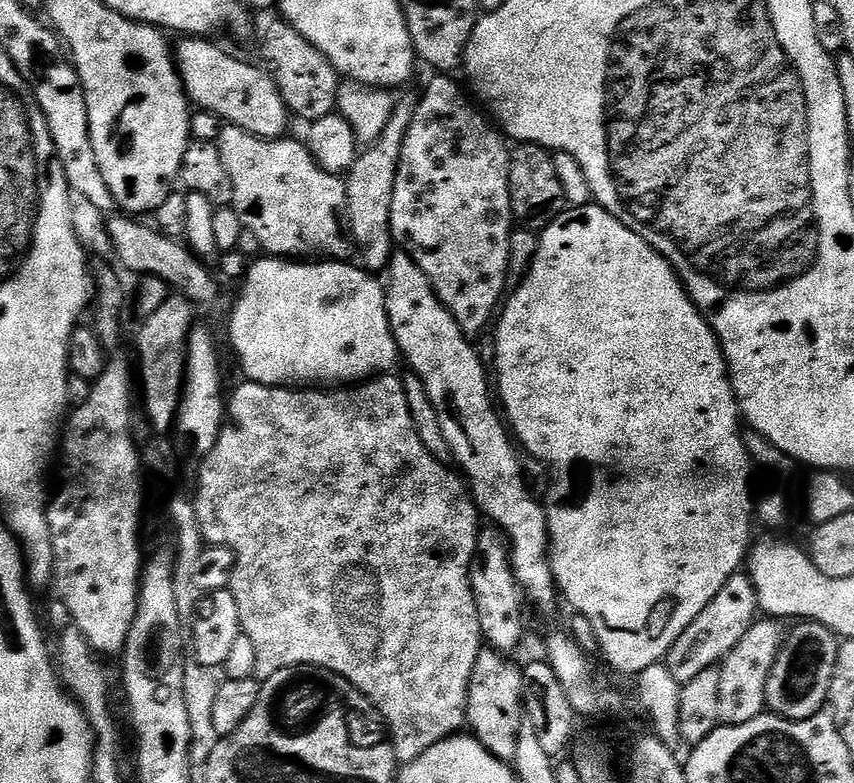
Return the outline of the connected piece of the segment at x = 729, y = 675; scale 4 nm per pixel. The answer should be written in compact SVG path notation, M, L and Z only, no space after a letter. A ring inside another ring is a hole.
M757 619L748 627L746 634L742 634L738 646L734 646L734 650L730 650L730 654L725 656L722 663L719 665L722 682L718 685L718 714L720 715L721 725L750 722L754 718L765 715L766 682L770 678L770 670L774 666L774 658L778 658L780 644L783 642L786 635L785 629L782 630L780 627L782 627L782 624L779 619Z

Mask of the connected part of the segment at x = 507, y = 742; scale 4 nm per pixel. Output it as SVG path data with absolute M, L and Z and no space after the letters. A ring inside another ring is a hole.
M481 647L468 687L466 728L494 758L511 762L518 750L518 730L526 718L524 710L524 674L521 665L511 664L505 653Z

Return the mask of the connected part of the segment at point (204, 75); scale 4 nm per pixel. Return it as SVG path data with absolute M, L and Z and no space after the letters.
M184 38L179 45L174 48L176 57L176 70L180 74L180 81L184 83L184 95L197 109L212 112L219 116L221 121L238 126L255 136L261 136L267 140L274 140L285 135L290 121L290 113L284 104L282 94L278 86L272 80L272 75L263 67L255 68L252 64L247 64L244 60L239 60L236 56L231 56L228 52L223 52L213 41L208 38Z

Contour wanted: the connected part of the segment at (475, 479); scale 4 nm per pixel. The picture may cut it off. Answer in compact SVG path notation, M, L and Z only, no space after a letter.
M402 250L393 251L392 260L386 269L387 276L386 306L399 355L403 363L405 360L412 367L409 368L411 375L417 376L422 386L426 386L426 394L430 394L430 402L434 402L434 410L438 410L438 418L442 422L442 434L446 434L446 442L452 448L455 463L457 465L460 463L459 471L466 477L466 483L473 500L476 501L477 509L485 517L488 515L492 519L489 521L500 530L505 541L510 545L512 572L516 576L516 582L520 585L523 595L531 603L533 600L542 611L548 612L552 608L552 603L558 600L556 579L552 576L550 563L548 513L545 512L543 503L532 494L524 481L521 453L505 421L499 418L492 409L492 401L487 394L486 366L480 361L479 354L472 349L473 341L465 336L456 319L444 308L444 303L436 297L436 292L430 286L426 274L422 274L420 267Z

